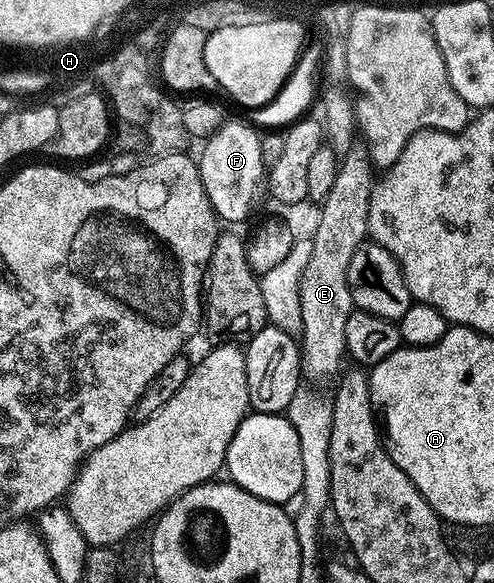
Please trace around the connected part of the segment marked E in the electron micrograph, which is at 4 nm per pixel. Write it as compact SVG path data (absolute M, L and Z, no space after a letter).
M353 149L340 159L336 185L332 185L328 197L320 205L320 225L312 238L312 253L308 257L308 265L304 265L300 281L301 374L305 378L307 375L314 383L326 383L330 378L333 380L343 370L342 359L347 358L348 317L356 310L348 289L348 265L352 265L352 253L356 253L368 235L368 209L376 182L373 173L370 157L365 150Z

